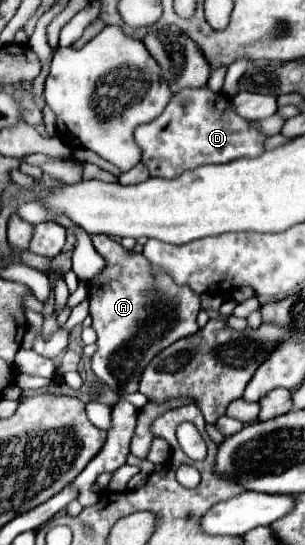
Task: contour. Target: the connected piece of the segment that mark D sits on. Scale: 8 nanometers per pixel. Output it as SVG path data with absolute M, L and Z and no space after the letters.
M206 87L198 89L182 89L178 91L168 107L162 111L162 115L146 125L140 125L134 131L134 139L138 147L142 149L142 163L148 167L150 177L162 177L162 179L174 179L180 177L188 169L196 169L200 165L208 163L230 163L234 159L242 157L258 157L264 151L264 141L268 139L266 133L258 133L258 125L252 121L244 121L234 113L230 99L224 93L214 93Z

